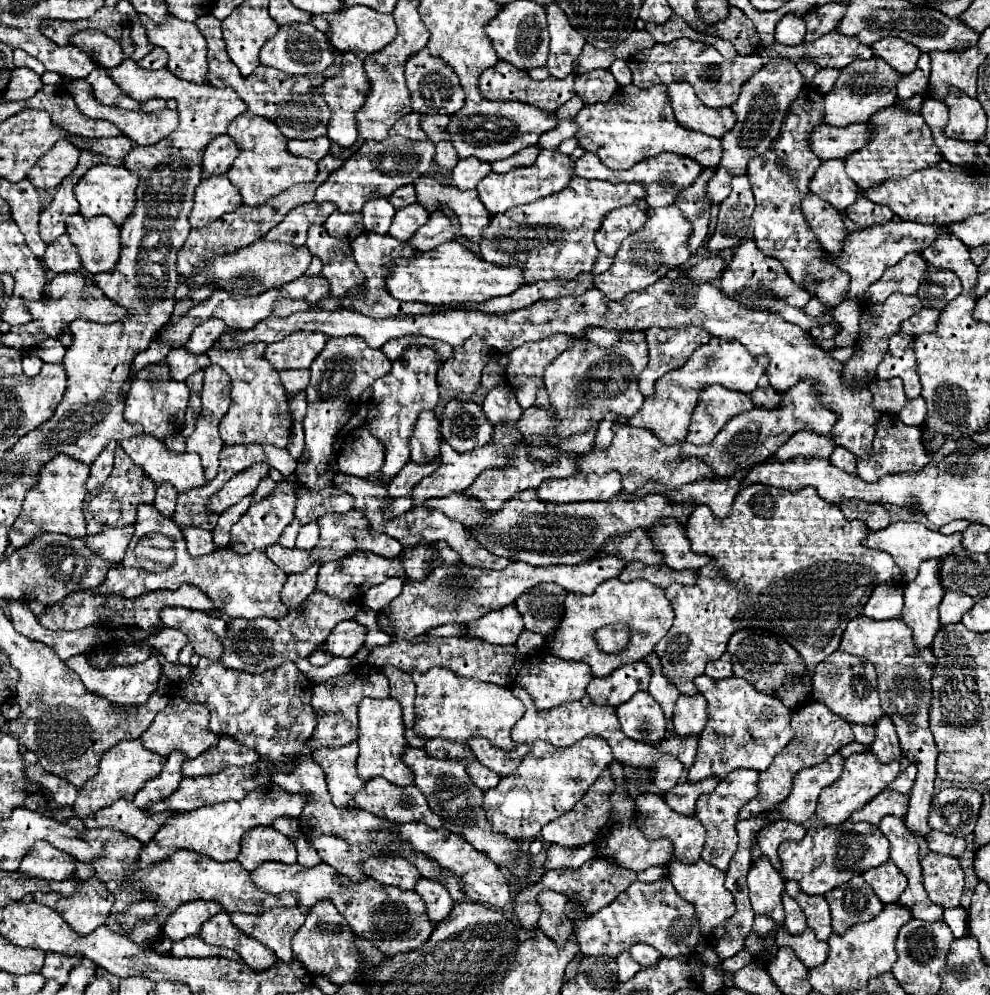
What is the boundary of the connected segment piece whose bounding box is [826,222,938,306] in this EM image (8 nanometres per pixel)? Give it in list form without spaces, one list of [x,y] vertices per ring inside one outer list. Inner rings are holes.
[[[916,222],[874,224],[874,226],[868,226],[862,230],[846,232],[840,256],[826,252],[826,260],[850,274],[850,286],[848,286],[846,298],[856,300],[858,304],[864,306],[864,302],[862,302],[864,294],[876,280],[880,280],[884,270],[890,268],[892,264],[898,264],[906,254],[922,252],[924,248],[928,248],[928,244],[932,244],[932,238],[936,238],[936,234],[938,234],[936,226],[924,226],[924,224],[916,224]]]

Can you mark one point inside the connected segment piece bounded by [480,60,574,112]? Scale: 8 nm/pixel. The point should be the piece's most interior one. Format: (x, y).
(502, 82)

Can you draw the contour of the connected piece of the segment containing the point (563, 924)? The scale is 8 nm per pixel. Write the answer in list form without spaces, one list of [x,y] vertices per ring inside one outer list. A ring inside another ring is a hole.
[[[542,890],[538,900],[540,900],[540,906],[544,908],[544,914],[538,922],[538,928],[548,938],[552,938],[558,946],[566,946],[568,938],[574,934],[574,924],[572,924],[572,920],[566,918],[568,898],[560,896],[552,890]]]

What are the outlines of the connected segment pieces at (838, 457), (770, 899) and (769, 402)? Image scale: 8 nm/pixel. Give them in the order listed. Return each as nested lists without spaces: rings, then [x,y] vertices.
[[[836,446],[828,460],[830,460],[830,464],[834,464],[838,468],[844,468],[844,472],[854,472],[856,456],[852,452],[848,452],[846,448],[842,448],[842,446]]]
[[[766,858],[752,864],[748,872],[748,888],[750,902],[756,914],[764,914],[776,922],[776,926],[784,926],[784,910],[782,910],[782,894],[784,894],[784,878],[780,872],[768,864]]]
[[[756,388],[756,392],[752,392],[752,402],[760,408],[774,408],[780,406],[780,394],[774,388]]]

